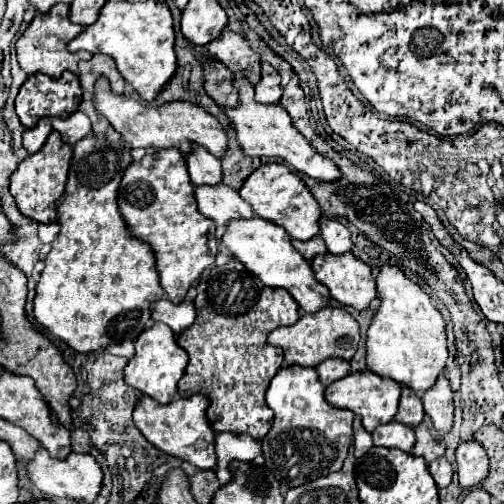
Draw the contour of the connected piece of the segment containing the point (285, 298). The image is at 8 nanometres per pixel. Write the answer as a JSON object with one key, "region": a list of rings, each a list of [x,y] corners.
{"region":[[[230,260],[224,266],[206,268],[196,282],[196,292],[196,320],[176,338],[178,346],[184,348],[190,356],[186,372],[178,382],[178,392],[180,396],[204,394],[210,398],[208,420],[216,432],[246,432],[252,438],[262,440],[272,424],[272,410],[266,406],[264,394],[270,386],[270,380],[284,364],[284,352],[280,348],[270,346],[266,338],[274,328],[290,326],[300,318],[298,304],[284,288],[270,288],[262,284],[260,278],[248,272],[246,266],[238,260]]]}

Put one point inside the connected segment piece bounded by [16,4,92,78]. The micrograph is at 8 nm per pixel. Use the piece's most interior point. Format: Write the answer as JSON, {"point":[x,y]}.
{"point":[42,48]}

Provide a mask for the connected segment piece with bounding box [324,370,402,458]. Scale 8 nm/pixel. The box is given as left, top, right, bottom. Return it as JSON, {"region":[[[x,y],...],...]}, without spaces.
{"region":[[[364,370],[364,372],[352,372],[348,376],[344,376],[342,380],[336,380],[332,382],[324,396],[326,400],[334,406],[334,408],[346,408],[346,410],[352,410],[354,414],[358,414],[354,418],[354,456],[360,458],[364,456],[370,448],[372,448],[372,436],[368,432],[372,432],[376,426],[380,424],[388,424],[394,420],[396,412],[398,412],[398,398],[400,398],[400,384],[392,378],[384,378],[384,376],[378,376],[370,370]]]}

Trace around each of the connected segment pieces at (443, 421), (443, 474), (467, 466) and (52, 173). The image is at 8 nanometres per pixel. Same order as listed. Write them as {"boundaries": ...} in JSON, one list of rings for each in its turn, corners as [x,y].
{"boundaries":[[[[440,376],[432,390],[426,390],[422,394],[424,410],[432,418],[432,424],[438,432],[448,432],[454,424],[454,404],[452,404],[452,390],[450,382]]],[[[438,458],[438,460],[430,462],[428,468],[430,468],[430,474],[432,474],[432,478],[436,480],[438,488],[446,488],[446,486],[452,482],[454,468],[452,468],[452,464],[450,464],[446,458]]],[[[474,440],[462,442],[456,450],[456,460],[458,460],[460,488],[466,490],[482,486],[482,482],[488,478],[490,472],[490,462],[482,446],[476,444]]],[[[42,118],[34,128],[24,130],[22,146],[30,152],[30,156],[26,156],[18,164],[16,172],[10,176],[10,192],[16,200],[18,210],[26,218],[32,218],[40,224],[50,224],[50,222],[57,220],[56,202],[64,192],[66,176],[68,176],[68,168],[70,168],[70,158],[72,158],[72,148],[60,140],[60,134],[56,134],[56,132],[50,134],[50,132],[52,132],[52,124],[48,118]]]]}

